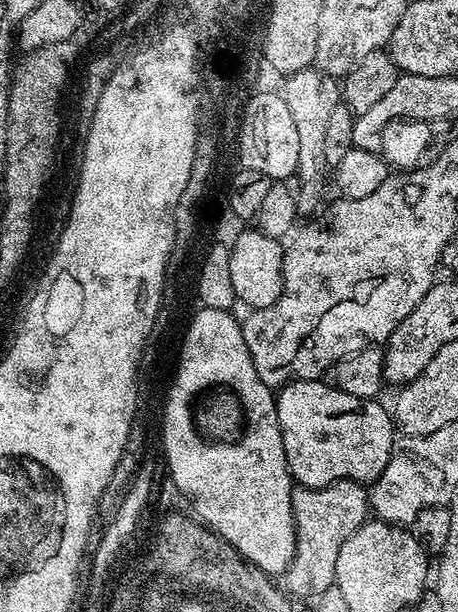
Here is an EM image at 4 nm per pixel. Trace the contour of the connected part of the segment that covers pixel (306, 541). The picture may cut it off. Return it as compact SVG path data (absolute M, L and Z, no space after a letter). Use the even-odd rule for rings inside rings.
M334 482L318 490L295 485L290 496L294 513L294 558L284 572L284 586L301 594L322 594L334 585L336 560L340 557L340 548L344 548L344 540L368 521L371 513L368 490L361 482Z

